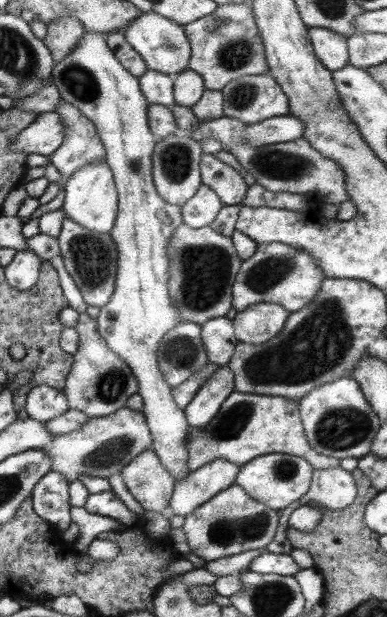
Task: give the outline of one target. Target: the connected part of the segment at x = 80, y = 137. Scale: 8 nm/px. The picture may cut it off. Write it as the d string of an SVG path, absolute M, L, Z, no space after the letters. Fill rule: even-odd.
M60 97L58 104L56 104L56 108L52 111L60 115L60 119L62 119L62 129L64 129L64 136L62 136L60 146L58 146L58 148L48 157L48 162L50 162L50 164L61 174L61 179L58 181L59 190L50 202L38 205L38 208L32 212L30 220L39 218L39 216L49 211L55 211L61 208L64 197L64 184L66 180L68 180L68 176L74 173L74 170L78 170L80 166L84 166L84 164L88 164L88 162L104 160L104 147L98 138L98 133L96 133L93 123L84 117L75 106L68 104L68 102Z

